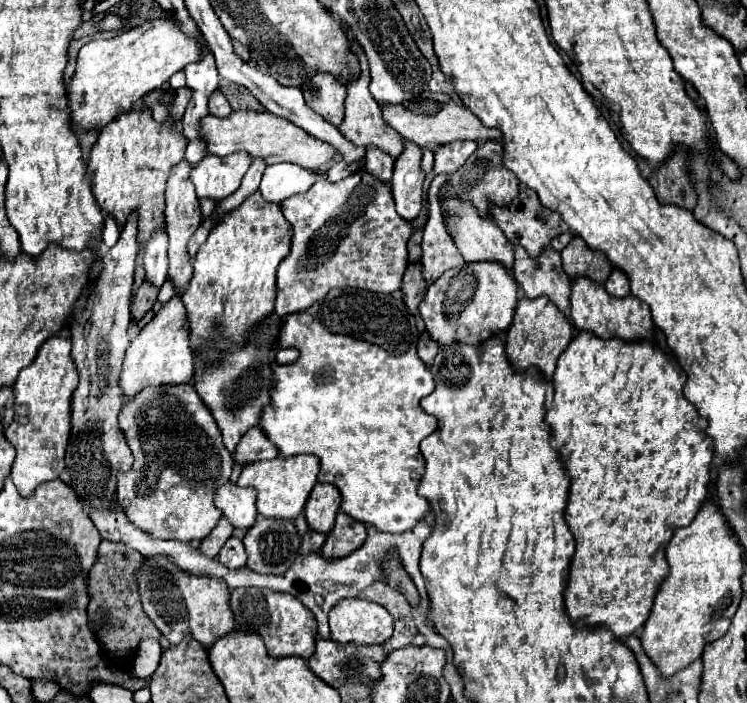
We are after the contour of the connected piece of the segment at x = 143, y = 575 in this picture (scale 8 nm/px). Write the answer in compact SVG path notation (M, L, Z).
M166 555L144 557L146 563L136 571L136 581L142 597L142 605L146 615L154 621L154 625L168 637L168 641L180 643L184 635L192 635L204 647L212 645L220 635L234 629L234 615L228 605L230 589L218 577L208 575L190 575L174 567Z

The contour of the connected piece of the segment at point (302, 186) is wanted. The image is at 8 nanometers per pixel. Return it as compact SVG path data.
M276 163L266 167L260 183L260 193L270 203L282 203L290 195L306 193L316 183L316 179L316 171L294 163Z

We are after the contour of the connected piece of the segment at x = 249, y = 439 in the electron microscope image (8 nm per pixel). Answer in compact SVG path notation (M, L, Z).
M252 427L238 443L234 459L240 465L252 463L252 461L266 461L278 457L278 447L266 437L266 433L260 427Z

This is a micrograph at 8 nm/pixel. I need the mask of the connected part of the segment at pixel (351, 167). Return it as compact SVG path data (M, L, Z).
M336 161L330 171L328 171L328 181L340 181L350 173L356 173L360 167L364 167L364 161L356 161L356 163L346 163L346 161Z

